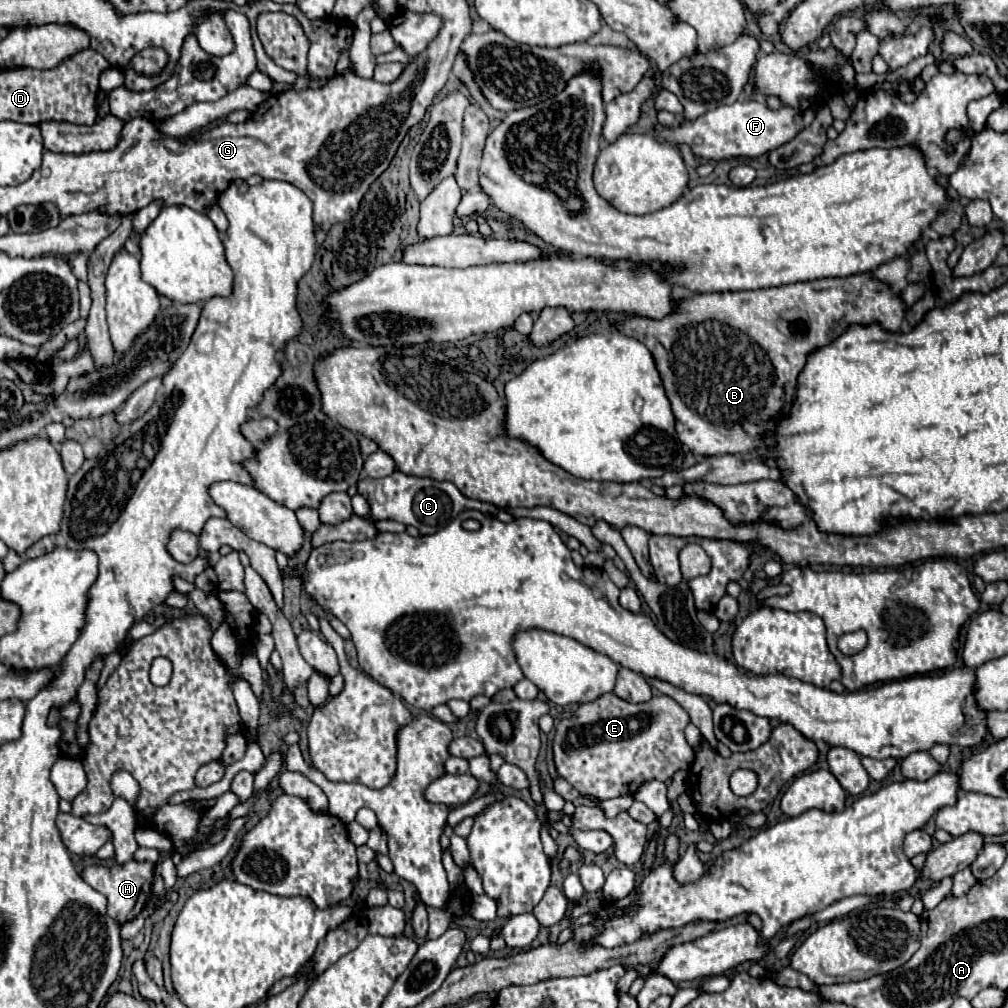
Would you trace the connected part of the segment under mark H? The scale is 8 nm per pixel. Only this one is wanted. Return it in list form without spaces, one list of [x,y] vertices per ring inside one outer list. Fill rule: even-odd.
[[[129,859],[127,863],[123,865],[117,865],[113,863],[111,867],[103,867],[103,865],[89,865],[83,869],[81,873],[83,881],[87,885],[91,885],[93,889],[97,889],[99,893],[103,893],[107,897],[107,911],[109,911],[109,917],[119,925],[123,927],[127,921],[135,919],[149,903],[151,895],[153,895],[153,879],[155,879],[155,863],[151,861],[135,861],[135,859]]]

